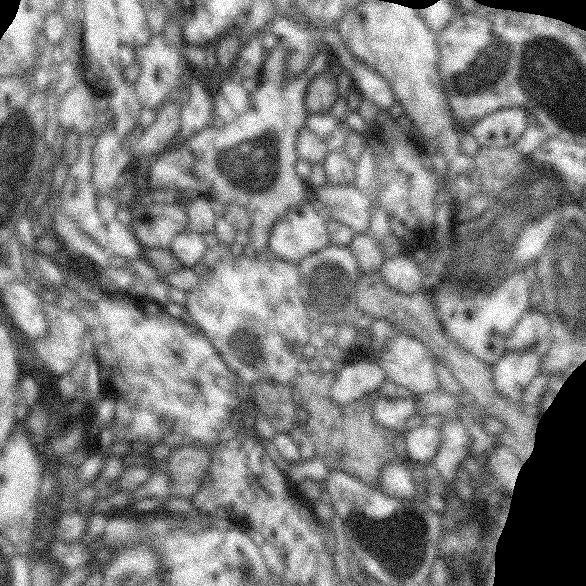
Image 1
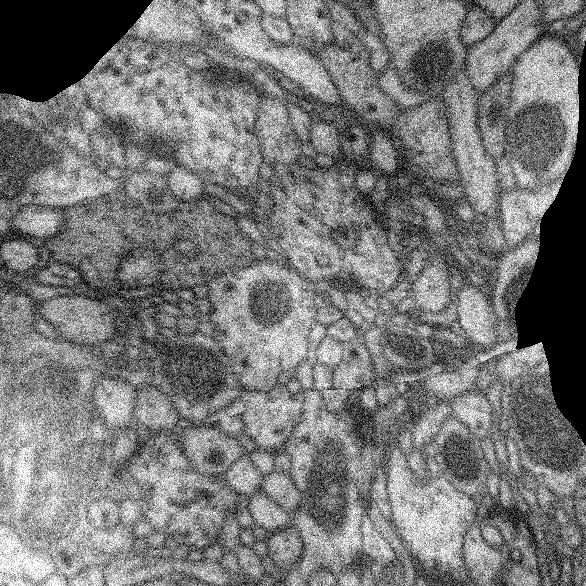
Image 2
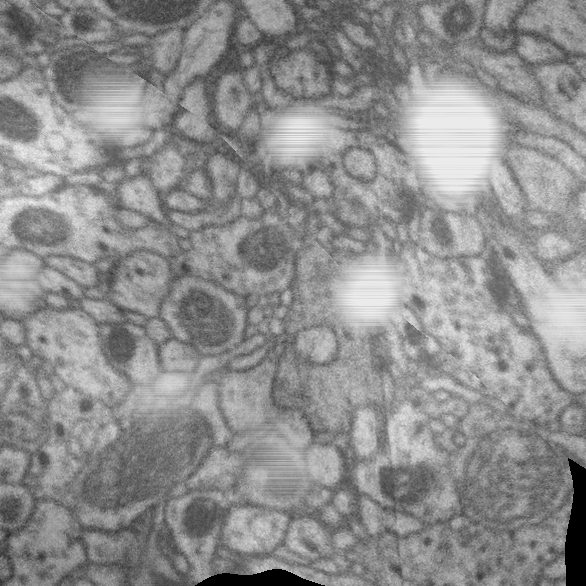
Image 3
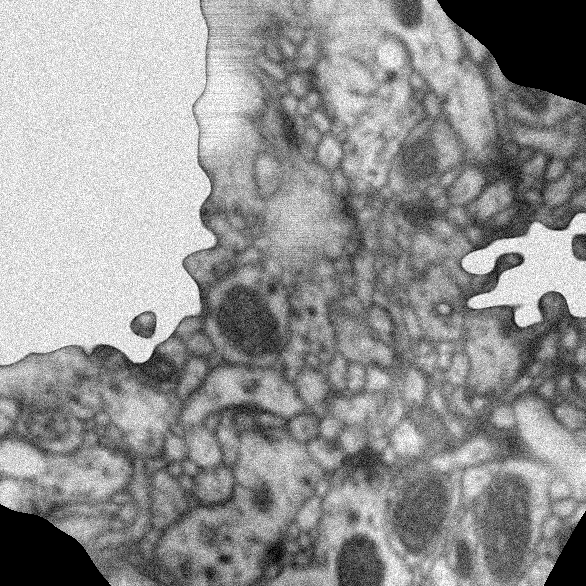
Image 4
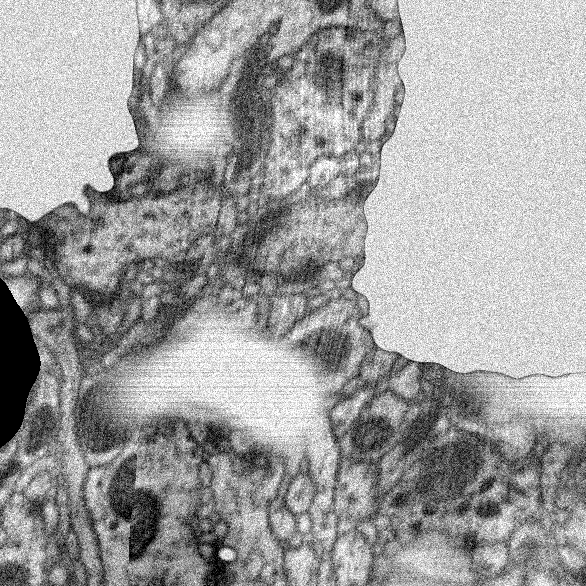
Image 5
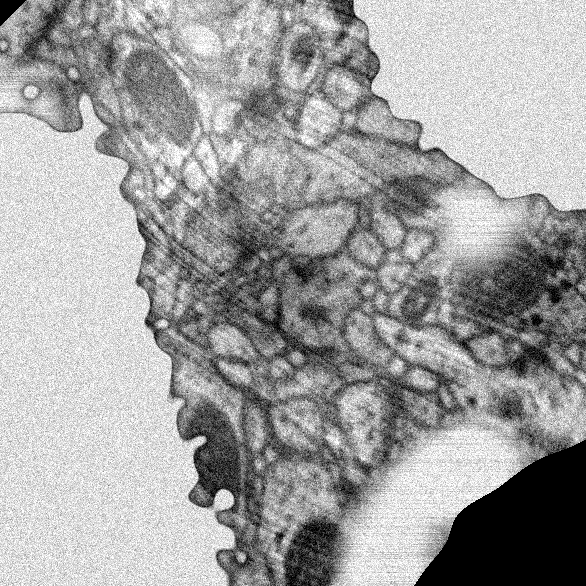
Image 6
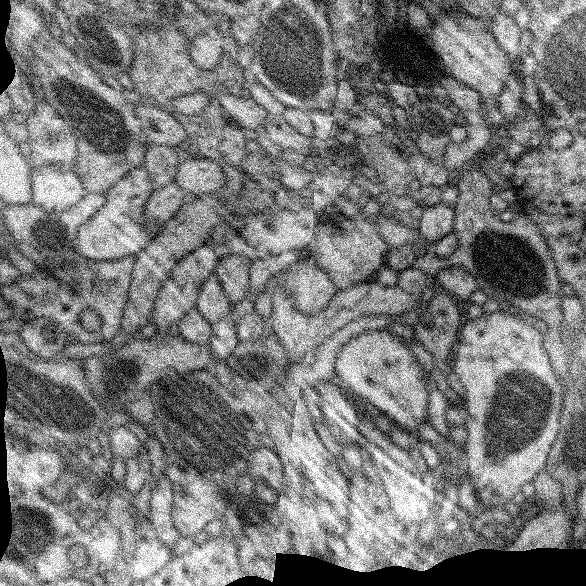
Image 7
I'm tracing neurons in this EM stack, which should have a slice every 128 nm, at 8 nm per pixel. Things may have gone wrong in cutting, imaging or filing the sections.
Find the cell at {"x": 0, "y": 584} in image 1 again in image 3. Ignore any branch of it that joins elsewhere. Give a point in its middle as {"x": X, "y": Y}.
{"x": 572, "y": 98}

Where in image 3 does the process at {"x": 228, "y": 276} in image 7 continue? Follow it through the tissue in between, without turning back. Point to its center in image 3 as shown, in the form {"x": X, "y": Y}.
{"x": 176, "y": 354}

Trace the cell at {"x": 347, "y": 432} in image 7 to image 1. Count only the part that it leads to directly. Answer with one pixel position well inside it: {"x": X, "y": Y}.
{"x": 319, "y": 93}

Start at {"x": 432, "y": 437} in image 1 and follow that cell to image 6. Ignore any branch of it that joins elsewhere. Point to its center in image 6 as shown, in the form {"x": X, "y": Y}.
{"x": 315, "y": 125}

